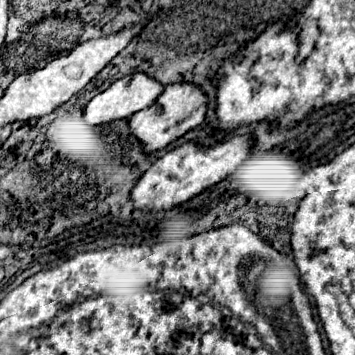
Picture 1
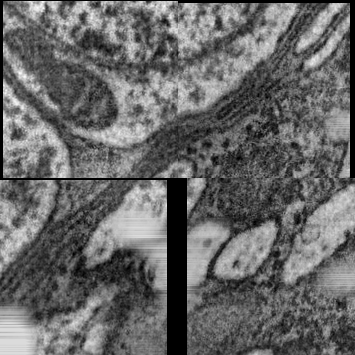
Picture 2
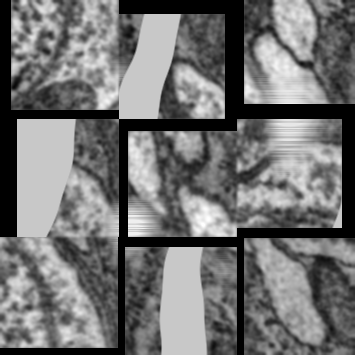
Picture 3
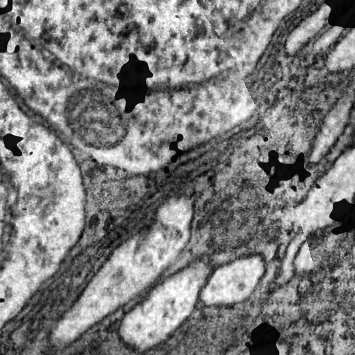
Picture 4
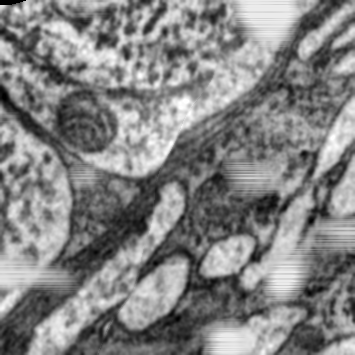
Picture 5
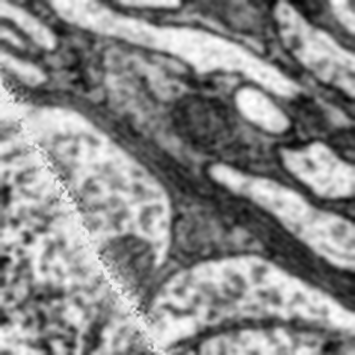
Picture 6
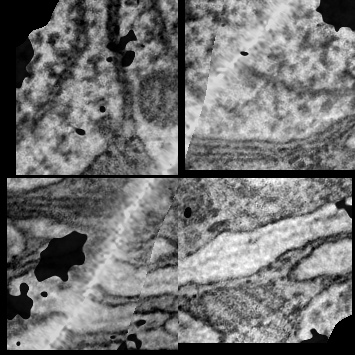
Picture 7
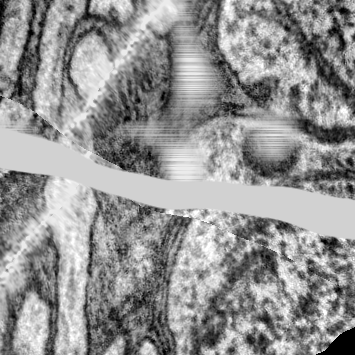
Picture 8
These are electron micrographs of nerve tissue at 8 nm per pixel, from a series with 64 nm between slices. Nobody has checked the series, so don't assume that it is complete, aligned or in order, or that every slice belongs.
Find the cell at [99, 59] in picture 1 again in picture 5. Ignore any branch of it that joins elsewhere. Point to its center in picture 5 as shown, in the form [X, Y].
[349, 196]

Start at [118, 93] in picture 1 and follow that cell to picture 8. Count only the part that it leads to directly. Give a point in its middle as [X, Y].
[88, 68]

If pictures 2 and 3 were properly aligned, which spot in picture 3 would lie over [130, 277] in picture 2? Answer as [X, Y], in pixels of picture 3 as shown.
[165, 140]

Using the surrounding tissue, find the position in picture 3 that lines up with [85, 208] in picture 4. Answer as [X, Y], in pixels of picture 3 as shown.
[83, 163]

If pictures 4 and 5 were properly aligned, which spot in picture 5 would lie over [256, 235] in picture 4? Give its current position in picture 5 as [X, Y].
[256, 205]

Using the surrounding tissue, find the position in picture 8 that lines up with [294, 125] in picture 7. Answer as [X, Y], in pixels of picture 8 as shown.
[184, 293]

